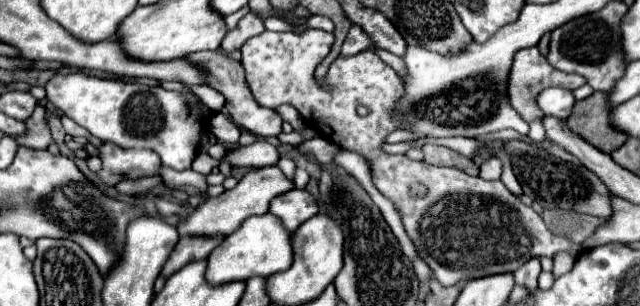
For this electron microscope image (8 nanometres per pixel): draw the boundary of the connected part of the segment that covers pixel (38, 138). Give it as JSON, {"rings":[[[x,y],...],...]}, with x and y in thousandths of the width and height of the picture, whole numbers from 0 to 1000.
{"rings":[[[58,346],[55,366],[39,392],[39,405],[42,405],[42,438],[27,444],[27,464],[33,477],[70,490],[83,464],[83,451],[77,438],[77,412],[70,405],[70,353],[67,346]]]}

